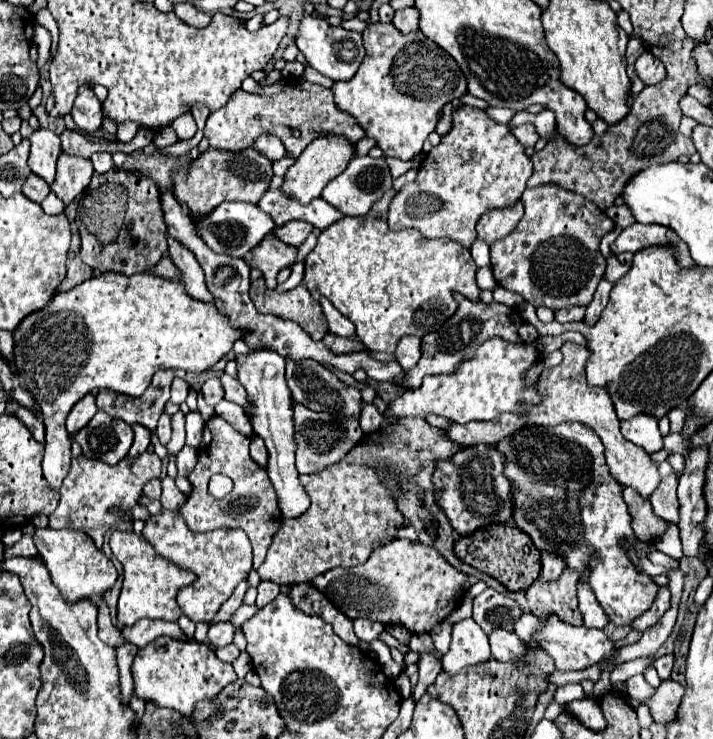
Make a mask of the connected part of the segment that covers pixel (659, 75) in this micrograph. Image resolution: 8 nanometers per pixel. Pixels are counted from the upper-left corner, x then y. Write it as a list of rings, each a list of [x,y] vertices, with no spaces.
[[[645,51],[637,61],[635,61],[635,73],[645,85],[655,85],[665,79],[665,67],[657,57],[653,57],[649,51]]]

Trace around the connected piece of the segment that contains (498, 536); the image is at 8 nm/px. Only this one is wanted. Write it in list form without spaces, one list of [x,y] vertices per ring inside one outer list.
[[[505,523],[487,525],[485,529],[473,531],[473,535],[459,537],[455,541],[453,549],[455,549],[455,555],[463,563],[495,577],[509,591],[527,589],[539,577],[539,571],[541,571],[541,553],[529,541],[529,535],[521,533],[521,529],[517,529],[513,525],[505,525]]]

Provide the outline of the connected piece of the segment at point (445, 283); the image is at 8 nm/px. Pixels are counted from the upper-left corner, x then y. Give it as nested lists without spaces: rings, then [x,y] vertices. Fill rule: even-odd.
[[[387,191],[365,217],[343,217],[329,229],[323,229],[317,245],[305,257],[303,285],[311,293],[327,297],[345,317],[357,327],[357,337],[369,351],[395,353],[395,347],[403,335],[425,337],[437,331],[457,309],[453,291],[467,295],[471,301],[479,301],[479,287],[475,283],[477,265],[471,253],[451,239],[425,239],[415,229],[391,231],[387,227],[389,203],[395,191]]]

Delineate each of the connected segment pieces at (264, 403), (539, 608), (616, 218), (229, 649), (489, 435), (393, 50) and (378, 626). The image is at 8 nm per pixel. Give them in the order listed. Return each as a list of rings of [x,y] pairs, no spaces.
[[[255,349],[239,359],[237,355],[237,379],[247,389],[247,397],[251,401],[251,425],[253,431],[265,441],[269,451],[267,473],[275,487],[279,509],[283,517],[299,517],[309,507],[309,495],[303,491],[297,469],[295,469],[295,439],[293,439],[293,411],[291,411],[291,391],[285,381],[285,359],[273,349]]]
[[[565,569],[557,581],[539,583],[535,581],[527,589],[527,603],[531,613],[537,617],[547,617],[555,613],[561,621],[569,625],[581,625],[583,617],[577,609],[577,573]]]
[[[613,205],[605,213],[614,221],[615,225],[621,228],[629,227],[636,222],[630,209],[625,205]]]
[[[225,645],[225,647],[221,647],[221,649],[217,649],[215,651],[215,655],[221,659],[221,661],[225,661],[225,663],[231,663],[233,659],[237,659],[239,657],[239,649],[237,649],[237,645]]]
[[[505,413],[493,421],[471,421],[465,425],[453,423],[451,427],[447,427],[447,435],[461,445],[477,445],[477,443],[495,445],[523,425],[529,425],[523,417]]]
[[[369,23],[363,31],[363,45],[367,53],[355,77],[349,81],[335,81],[331,87],[335,95],[335,105],[343,113],[353,115],[365,135],[373,137],[377,141],[377,147],[387,157],[399,157],[403,161],[409,161],[415,153],[423,149],[427,135],[435,129],[437,113],[443,109],[443,105],[459,99],[467,91],[467,81],[455,59],[439,49],[437,43],[429,41],[421,31],[403,35],[393,27],[393,23]]]
[[[355,619],[355,635],[361,641],[375,641],[379,635],[385,631],[385,625],[379,621],[369,621],[369,619]]]

